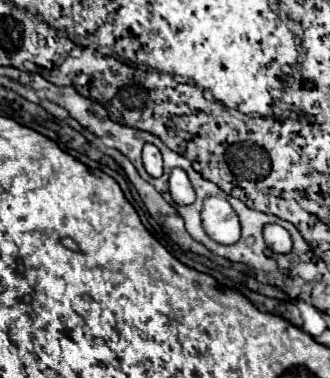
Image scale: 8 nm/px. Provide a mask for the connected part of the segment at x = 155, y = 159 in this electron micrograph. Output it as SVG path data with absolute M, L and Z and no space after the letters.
M145 144L143 146L143 166L145 166L147 174L153 176L153 178L159 178L163 174L161 152L153 144Z

